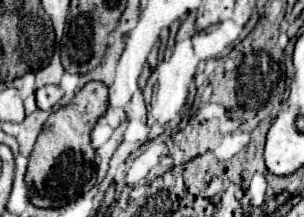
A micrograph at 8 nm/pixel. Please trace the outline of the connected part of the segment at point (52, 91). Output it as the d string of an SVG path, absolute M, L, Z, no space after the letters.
M43 86L43 88L39 88L37 90L37 108L39 110L51 110L59 100L61 100L61 96L63 96L63 92L61 92L61 88L59 86Z

